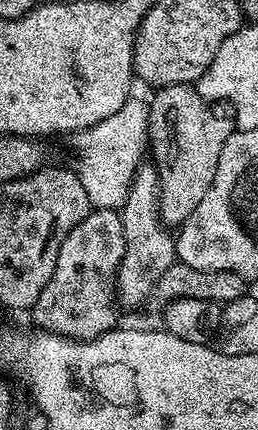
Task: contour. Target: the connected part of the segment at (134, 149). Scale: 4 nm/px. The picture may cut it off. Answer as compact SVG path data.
M129 97L128 102L114 112L114 116L106 116L106 120L71 135L70 142L76 149L74 169L95 209L119 211L126 204L134 172L145 161L149 145L148 102L136 97Z

